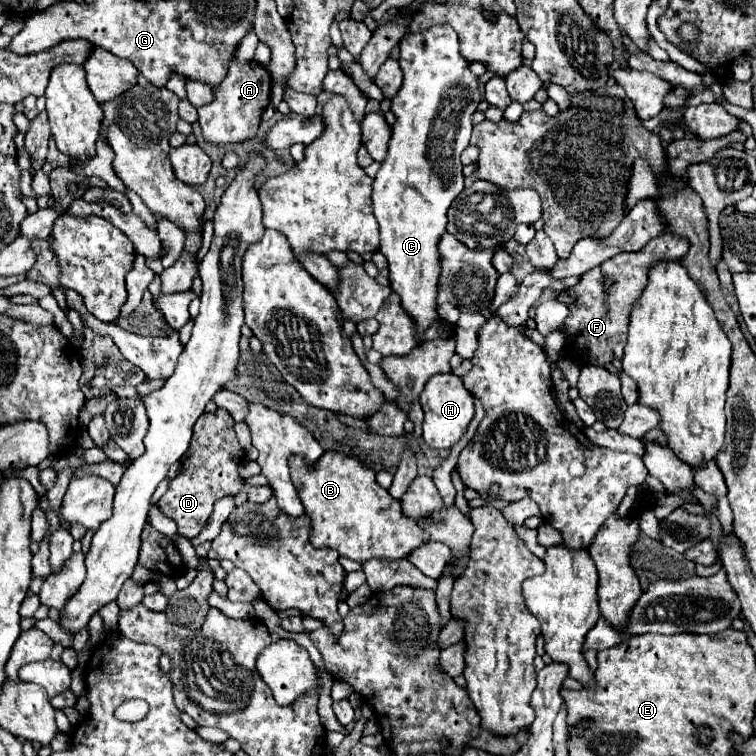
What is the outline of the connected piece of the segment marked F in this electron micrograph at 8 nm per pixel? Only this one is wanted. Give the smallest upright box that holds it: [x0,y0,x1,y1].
[564,233,686,367]

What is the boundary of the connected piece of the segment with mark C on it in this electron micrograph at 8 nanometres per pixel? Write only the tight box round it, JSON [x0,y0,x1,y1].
[372,25,480,335]

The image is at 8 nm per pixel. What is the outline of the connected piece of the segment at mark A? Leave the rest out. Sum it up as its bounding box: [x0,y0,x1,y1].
[198,59,272,145]

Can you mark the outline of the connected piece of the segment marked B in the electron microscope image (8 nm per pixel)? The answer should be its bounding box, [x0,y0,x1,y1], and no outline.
[290,451,430,563]

